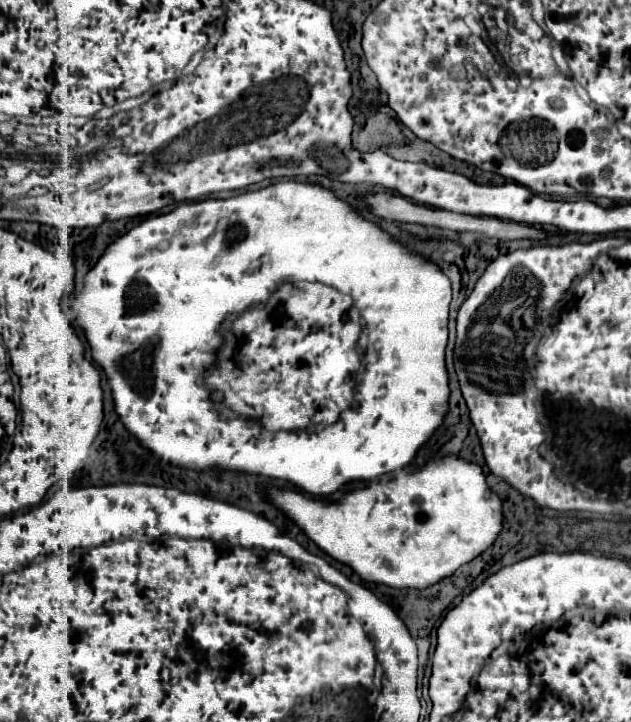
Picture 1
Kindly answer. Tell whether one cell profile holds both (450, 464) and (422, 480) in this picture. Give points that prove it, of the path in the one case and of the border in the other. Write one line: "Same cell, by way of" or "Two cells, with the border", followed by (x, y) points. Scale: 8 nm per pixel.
Same cell, by way of (436, 476)

